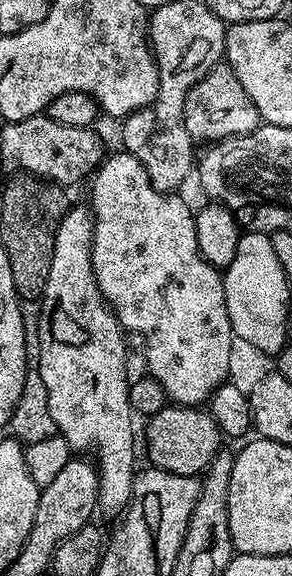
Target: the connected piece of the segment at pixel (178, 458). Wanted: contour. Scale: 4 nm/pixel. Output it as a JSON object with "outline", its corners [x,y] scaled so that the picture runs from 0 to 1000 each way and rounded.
{"outline":[[[572,701],[538,719],[510,726],[514,740],[500,745],[500,786],[514,792],[510,806],[531,814],[558,814],[589,825],[678,828],[702,821],[719,800],[740,792],[767,766],[767,753],[702,708],[658,703]]]}

